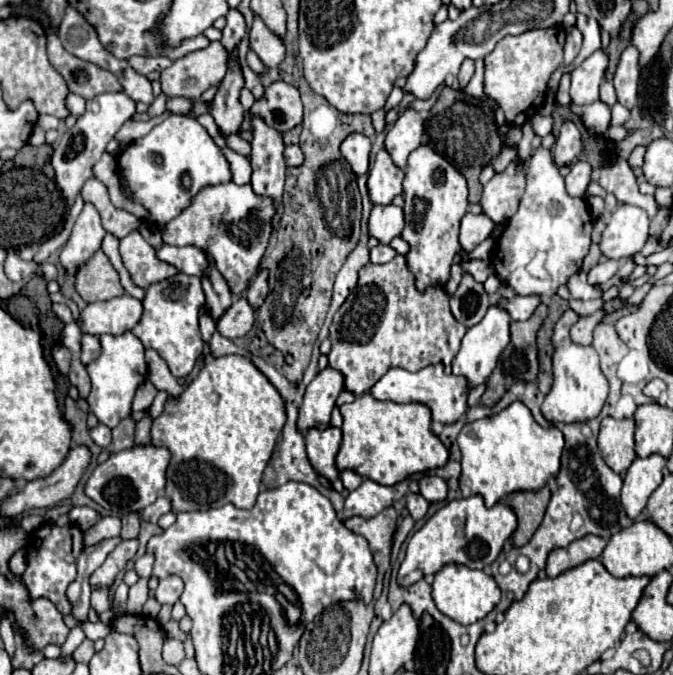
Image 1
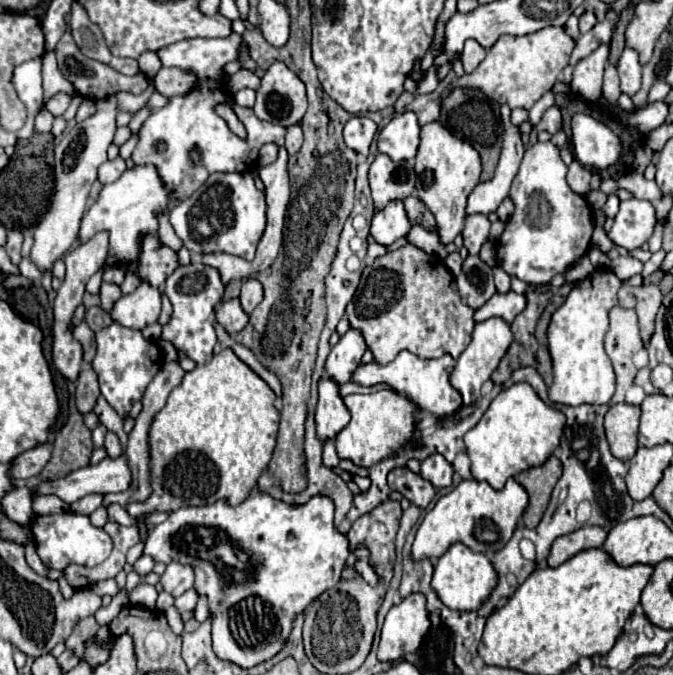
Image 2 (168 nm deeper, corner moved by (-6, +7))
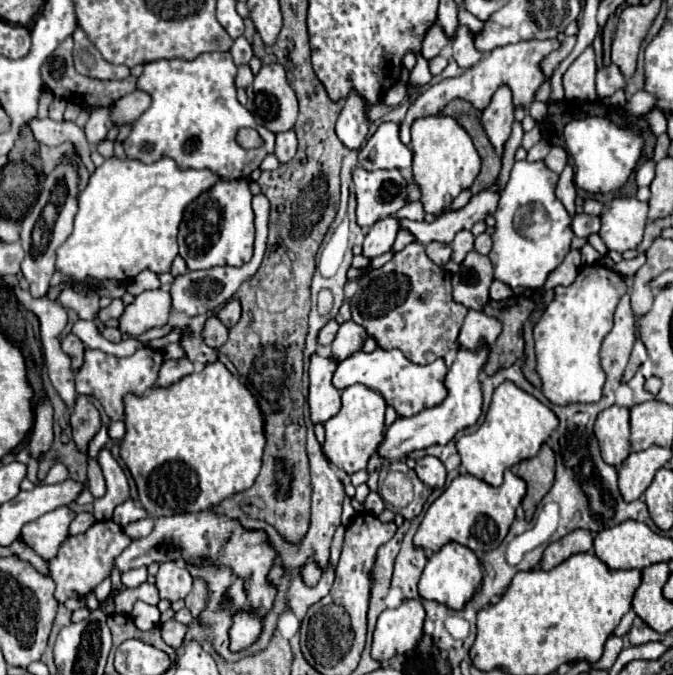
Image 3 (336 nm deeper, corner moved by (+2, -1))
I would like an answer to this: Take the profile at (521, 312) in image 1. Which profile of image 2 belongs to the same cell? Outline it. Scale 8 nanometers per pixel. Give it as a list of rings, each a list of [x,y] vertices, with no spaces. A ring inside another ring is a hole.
[[[514,291],[508,293],[496,293],[488,303],[484,303],[476,313],[474,321],[484,321],[488,317],[502,317],[504,321],[512,323],[518,313],[526,309],[526,297],[518,295]]]

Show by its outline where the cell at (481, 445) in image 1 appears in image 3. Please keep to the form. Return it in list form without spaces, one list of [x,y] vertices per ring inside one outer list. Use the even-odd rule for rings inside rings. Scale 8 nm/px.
[[[504,381],[494,389],[490,409],[484,423],[474,433],[466,433],[456,441],[458,453],[462,457],[462,467],[470,475],[486,481],[488,485],[502,485],[502,475],[508,467],[530,459],[538,453],[540,445],[558,427],[558,417],[550,407],[540,403],[534,395],[516,387],[512,381]]]

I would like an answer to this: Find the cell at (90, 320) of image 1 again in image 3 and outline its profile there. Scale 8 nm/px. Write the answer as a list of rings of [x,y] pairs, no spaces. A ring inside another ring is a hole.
[[[144,291],[124,309],[124,315],[120,317],[120,331],[136,337],[152,327],[164,327],[168,323],[170,311],[172,303],[168,291]]]

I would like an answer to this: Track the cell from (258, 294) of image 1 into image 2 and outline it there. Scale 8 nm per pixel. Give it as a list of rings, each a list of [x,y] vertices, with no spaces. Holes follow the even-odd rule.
[[[256,277],[246,279],[246,283],[242,285],[242,293],[240,293],[240,301],[246,313],[252,313],[256,309],[256,305],[262,301],[264,297],[264,287]]]

